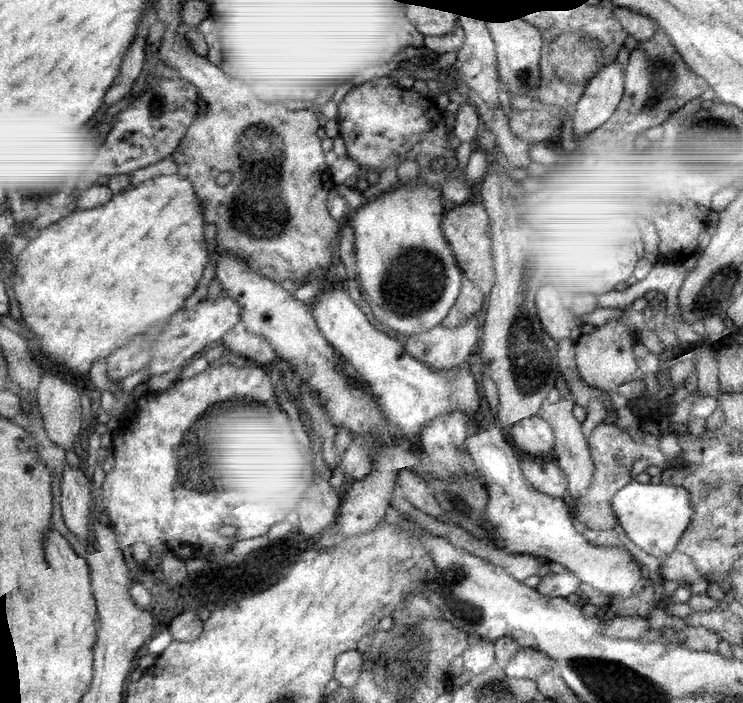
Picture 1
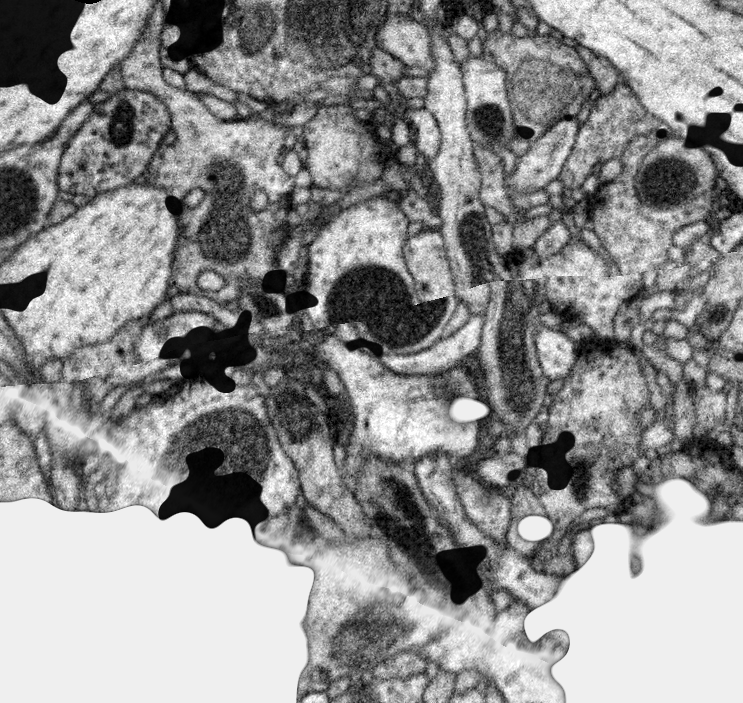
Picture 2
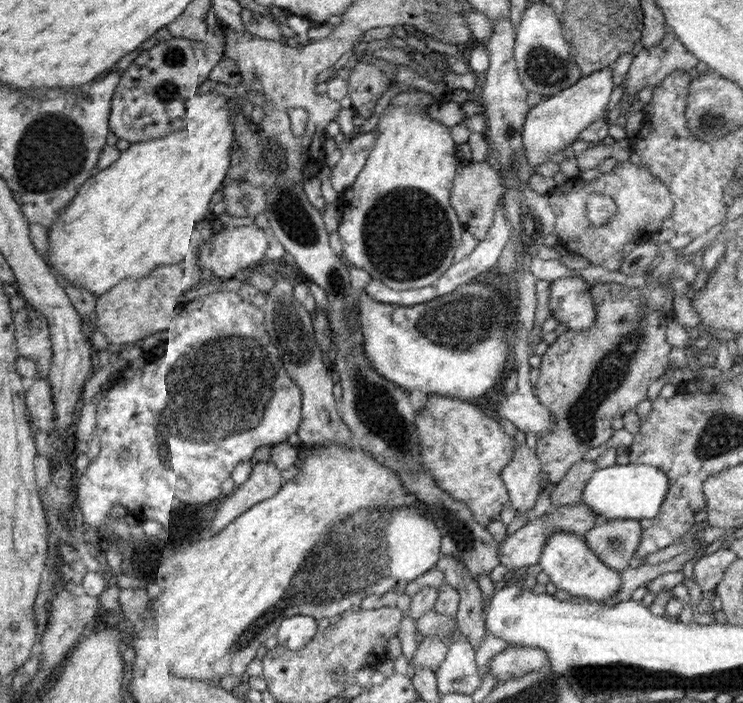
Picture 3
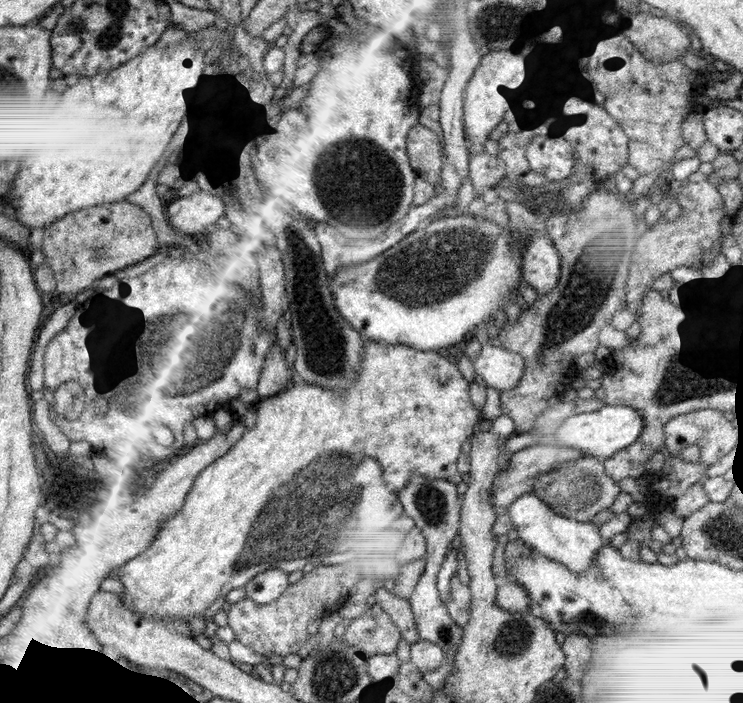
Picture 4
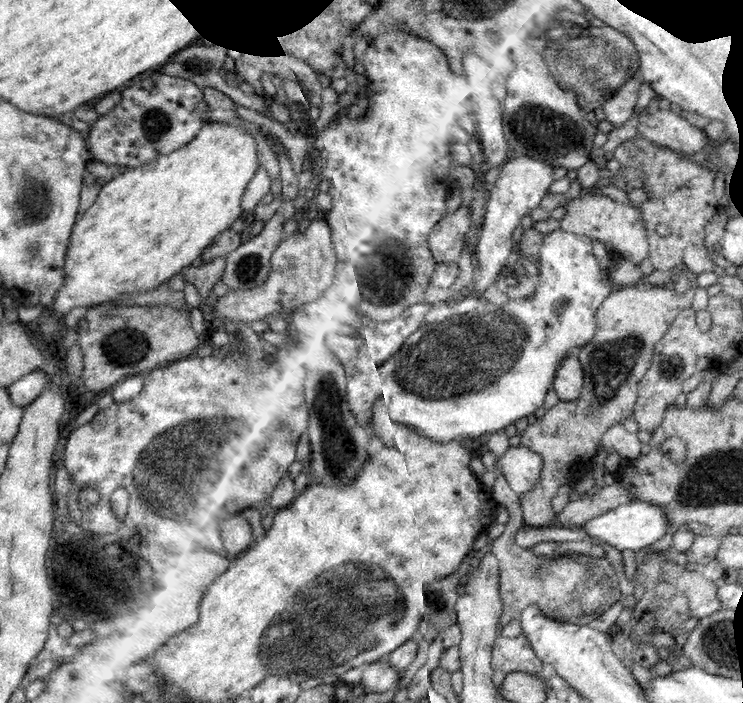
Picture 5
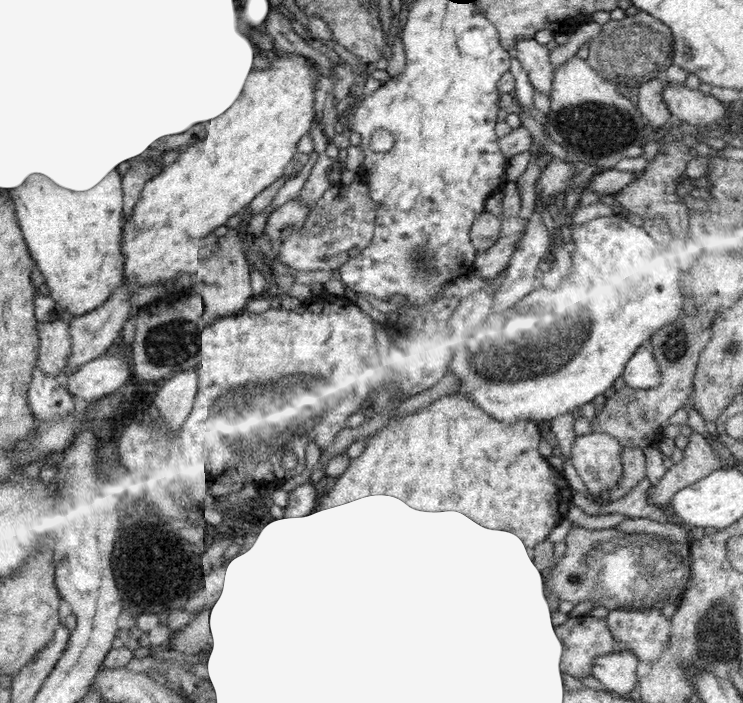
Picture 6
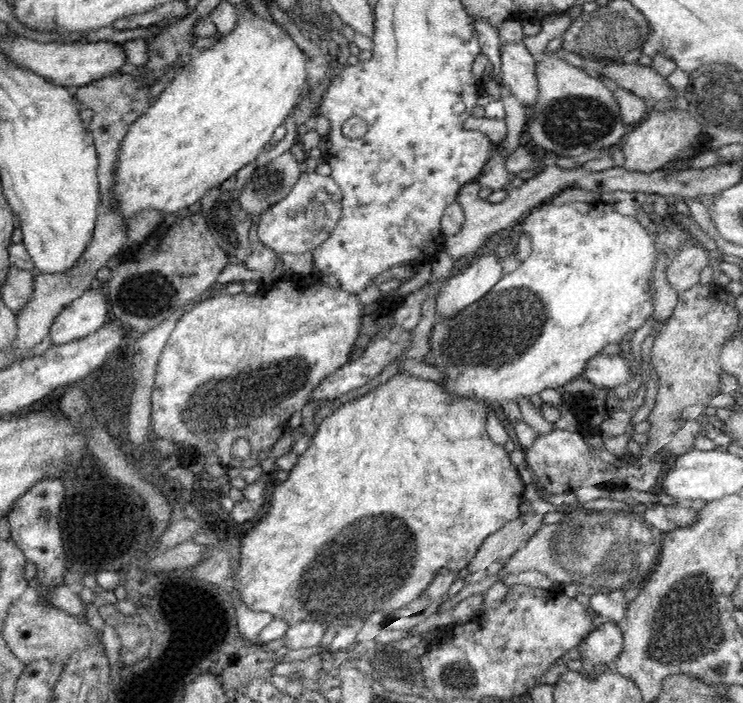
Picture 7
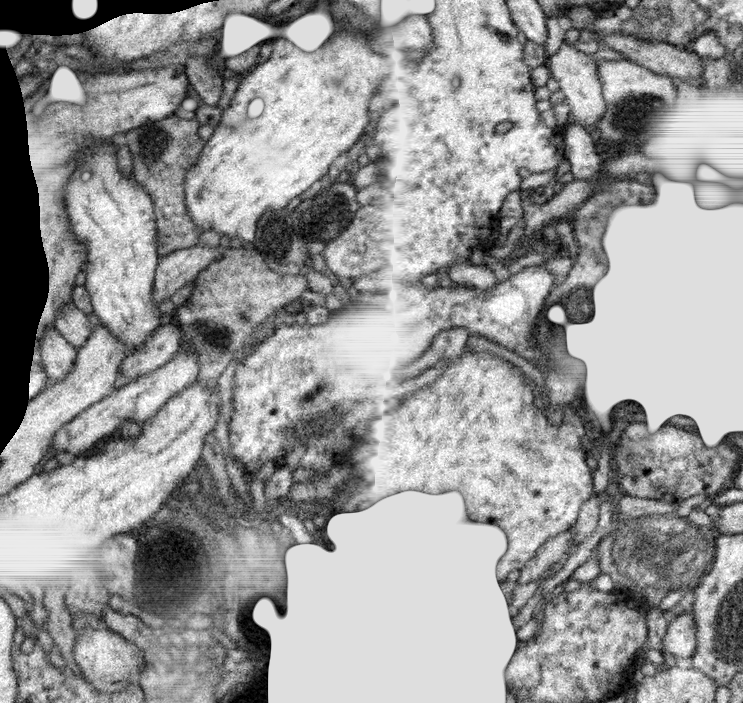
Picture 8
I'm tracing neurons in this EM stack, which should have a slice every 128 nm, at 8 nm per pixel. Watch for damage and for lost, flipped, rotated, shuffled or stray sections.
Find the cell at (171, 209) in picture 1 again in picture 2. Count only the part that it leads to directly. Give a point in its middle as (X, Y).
(78, 283)

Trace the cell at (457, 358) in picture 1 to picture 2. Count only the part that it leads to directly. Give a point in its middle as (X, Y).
(443, 357)

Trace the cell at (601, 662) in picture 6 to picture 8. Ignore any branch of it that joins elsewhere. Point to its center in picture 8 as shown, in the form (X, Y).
(681, 640)

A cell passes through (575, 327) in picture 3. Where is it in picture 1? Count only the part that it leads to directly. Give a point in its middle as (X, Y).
(561, 323)

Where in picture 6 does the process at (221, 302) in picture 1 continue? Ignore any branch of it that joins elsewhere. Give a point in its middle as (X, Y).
(341, 226)

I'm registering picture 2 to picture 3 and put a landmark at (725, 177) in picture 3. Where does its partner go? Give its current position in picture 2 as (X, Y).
(682, 237)

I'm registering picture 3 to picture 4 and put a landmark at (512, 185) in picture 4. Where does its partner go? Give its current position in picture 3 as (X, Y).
(558, 237)

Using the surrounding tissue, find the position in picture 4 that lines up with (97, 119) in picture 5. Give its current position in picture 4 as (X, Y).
(57, 21)

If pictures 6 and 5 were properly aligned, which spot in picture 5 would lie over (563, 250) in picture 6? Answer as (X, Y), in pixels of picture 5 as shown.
(520, 260)

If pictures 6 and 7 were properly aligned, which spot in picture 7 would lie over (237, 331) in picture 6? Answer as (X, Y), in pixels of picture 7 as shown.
(208, 317)

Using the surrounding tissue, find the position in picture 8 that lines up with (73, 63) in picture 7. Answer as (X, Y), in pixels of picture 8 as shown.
(122, 106)

